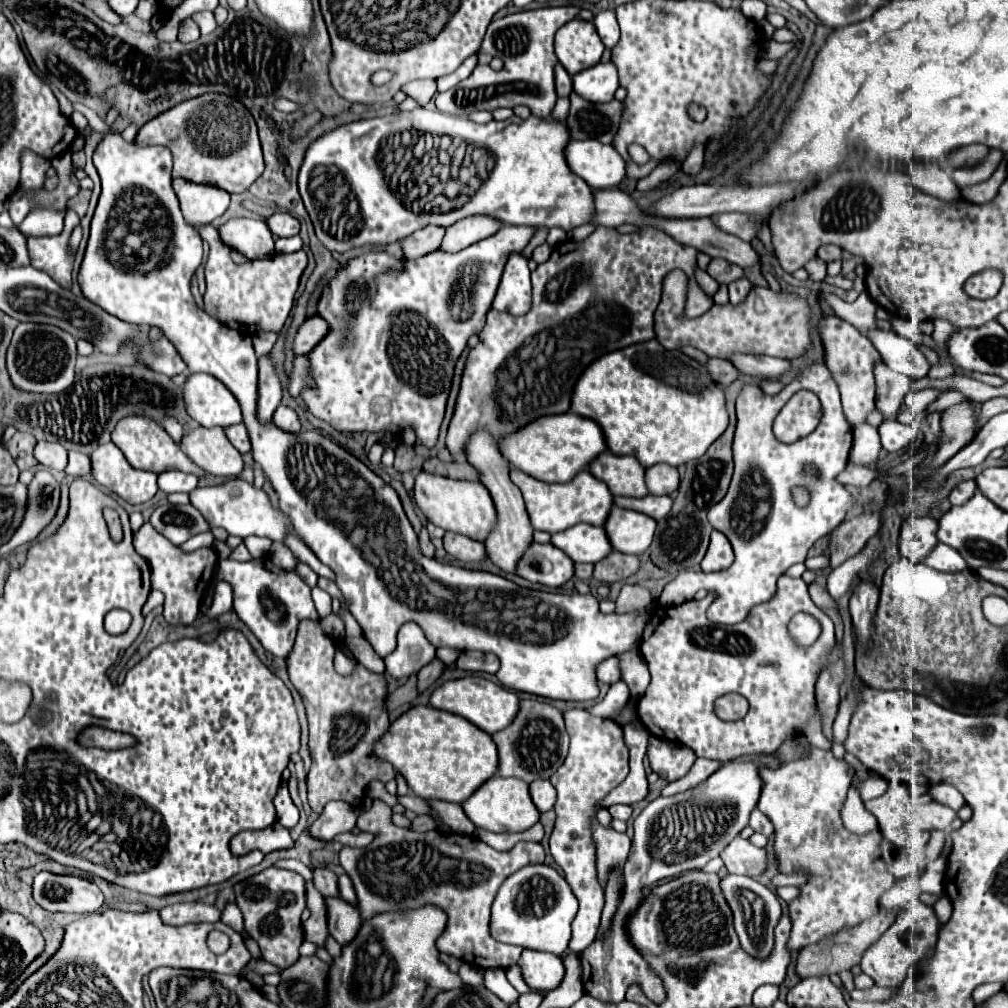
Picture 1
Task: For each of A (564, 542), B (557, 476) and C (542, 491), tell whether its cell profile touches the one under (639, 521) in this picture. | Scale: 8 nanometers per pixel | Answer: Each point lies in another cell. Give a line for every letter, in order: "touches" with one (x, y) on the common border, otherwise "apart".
A: touches (608, 538)
B: apart
C: touches (607, 516)

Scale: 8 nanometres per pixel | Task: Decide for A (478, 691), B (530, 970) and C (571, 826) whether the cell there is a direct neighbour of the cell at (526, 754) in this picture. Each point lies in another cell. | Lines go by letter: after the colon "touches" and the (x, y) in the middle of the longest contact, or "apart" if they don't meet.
A: touches (512, 721)
B: apart
C: touches (567, 748)

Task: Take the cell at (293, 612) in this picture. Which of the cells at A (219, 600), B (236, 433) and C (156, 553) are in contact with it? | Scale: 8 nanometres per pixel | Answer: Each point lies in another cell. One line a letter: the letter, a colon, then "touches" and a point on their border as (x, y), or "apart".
A: touches (232, 590)
B: apart
C: touches (213, 570)

